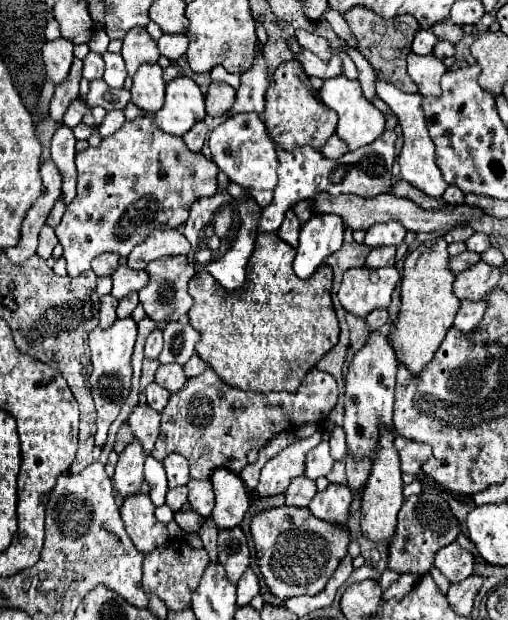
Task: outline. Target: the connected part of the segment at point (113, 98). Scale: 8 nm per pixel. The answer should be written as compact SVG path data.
M103 79L91 81L90 93L84 97L84 101L86 101L88 107L96 107L96 105L100 105L100 107L104 107L106 111L124 109L126 103L130 102L130 99L130 91L124 88L112 89Z

